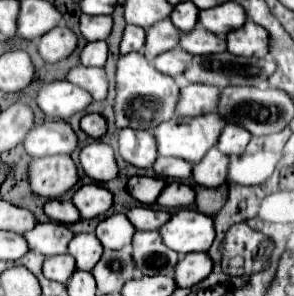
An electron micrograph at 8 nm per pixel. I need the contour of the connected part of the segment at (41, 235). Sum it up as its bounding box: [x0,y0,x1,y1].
[25,222,75,256]

